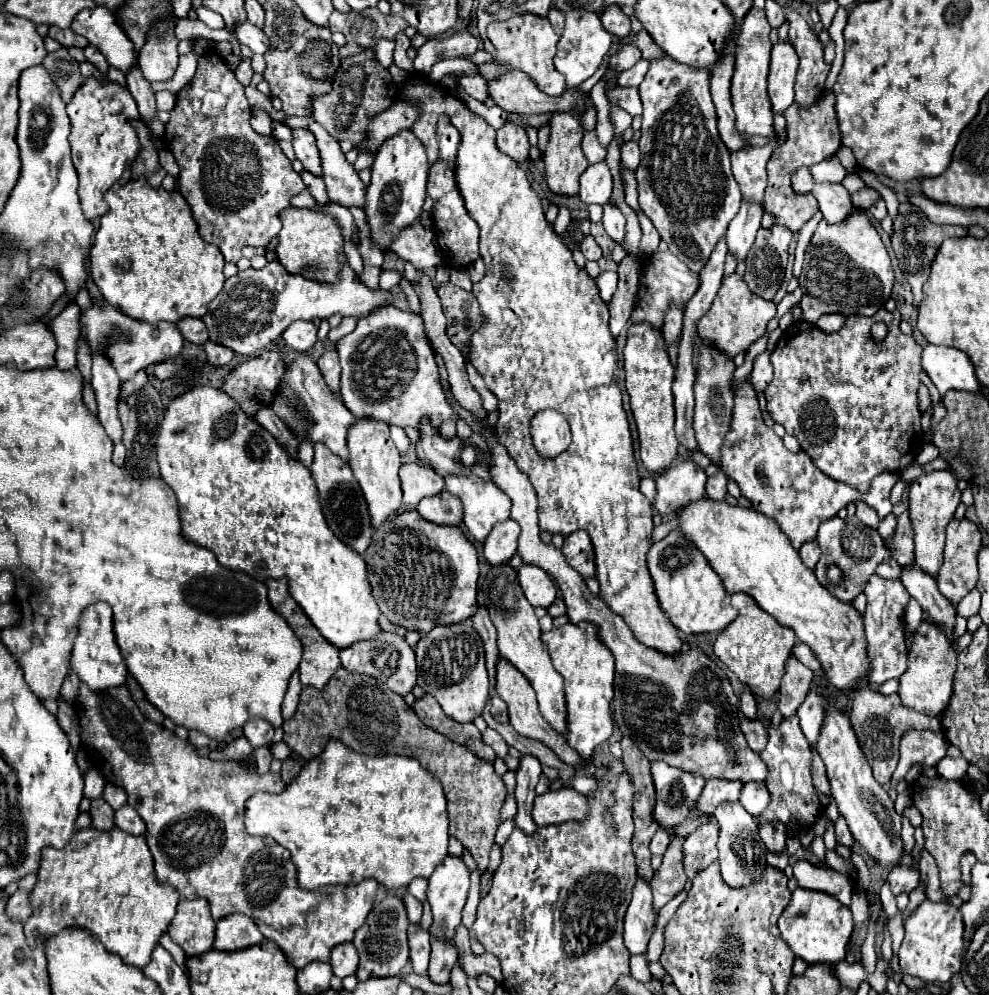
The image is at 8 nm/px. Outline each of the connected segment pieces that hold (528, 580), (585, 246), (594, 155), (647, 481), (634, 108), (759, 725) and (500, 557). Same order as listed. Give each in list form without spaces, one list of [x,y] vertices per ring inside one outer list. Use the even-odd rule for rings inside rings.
[[[523,564],[519,570],[519,584],[525,592],[525,598],[537,608],[537,606],[543,606],[543,608],[549,608],[555,598],[557,598],[557,586],[553,582],[553,578],[537,568],[537,566],[527,566]]]
[[[587,236],[587,238],[581,242],[581,250],[583,250],[583,254],[585,254],[587,260],[599,260],[599,258],[603,256],[599,244],[597,244],[591,236]]]
[[[585,130],[585,136],[583,136],[583,144],[581,146],[583,146],[583,152],[585,152],[589,164],[597,164],[597,162],[603,162],[605,160],[605,148],[599,144],[595,132],[587,132]]]
[[[643,478],[643,480],[641,480],[641,492],[643,492],[643,496],[653,504],[653,502],[655,502],[655,496],[657,496],[655,480],[653,480],[653,478]]]
[[[619,86],[619,88],[615,88],[615,92],[611,92],[611,100],[615,100],[615,104],[619,104],[631,116],[637,116],[637,114],[643,112],[639,88],[621,88]]]
[[[743,720],[741,730],[747,736],[747,744],[751,750],[761,752],[767,746],[767,726],[761,720]]]
[[[507,520],[503,524],[497,524],[491,530],[491,536],[487,536],[487,540],[483,542],[483,554],[491,564],[505,564],[511,560],[511,556],[517,550],[519,544],[519,524],[515,524],[515,520]]]

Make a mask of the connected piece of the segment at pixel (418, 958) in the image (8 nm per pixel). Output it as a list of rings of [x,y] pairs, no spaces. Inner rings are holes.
[[[419,924],[409,926],[409,948],[411,948],[411,966],[415,974],[425,974],[429,968],[429,934]]]

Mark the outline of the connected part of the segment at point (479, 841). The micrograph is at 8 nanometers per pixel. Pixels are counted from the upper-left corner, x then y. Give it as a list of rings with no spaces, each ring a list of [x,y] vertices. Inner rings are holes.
[[[339,668],[333,680],[323,688],[317,690],[313,686],[303,686],[301,700],[293,718],[285,720],[285,742],[289,748],[301,756],[303,760],[311,760],[319,756],[321,748],[331,740],[337,738],[345,742],[355,752],[363,754],[405,754],[417,758],[427,772],[437,776],[443,782],[445,796],[447,796],[447,810],[449,810],[449,834],[459,838],[465,848],[471,850],[477,866],[487,870],[489,864],[489,850],[495,844],[495,832],[499,822],[499,810],[505,802],[507,790],[501,776],[495,774],[493,764],[477,758],[467,748],[447,740],[433,728],[427,728],[419,722],[413,714],[411,722],[387,720],[381,714],[367,712],[363,706],[369,704],[369,688],[377,682],[371,676],[355,674],[345,668]],[[449,742],[449,744],[447,744]]]

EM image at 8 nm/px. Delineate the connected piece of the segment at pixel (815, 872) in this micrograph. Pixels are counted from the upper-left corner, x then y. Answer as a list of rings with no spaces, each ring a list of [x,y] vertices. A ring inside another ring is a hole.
[[[799,858],[793,864],[793,874],[801,888],[835,894],[843,904],[849,906],[851,892],[853,892],[853,882],[849,874],[841,874],[831,868],[819,868],[813,862],[803,860],[803,858]]]

